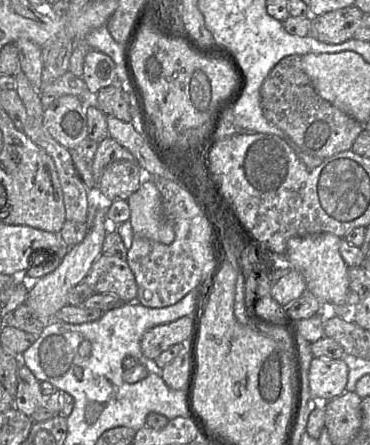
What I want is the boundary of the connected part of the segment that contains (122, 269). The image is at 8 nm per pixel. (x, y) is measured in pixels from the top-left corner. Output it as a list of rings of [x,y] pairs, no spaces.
[[[101,254],[85,281],[95,293],[117,295],[124,303],[136,302],[138,286],[126,260]]]

